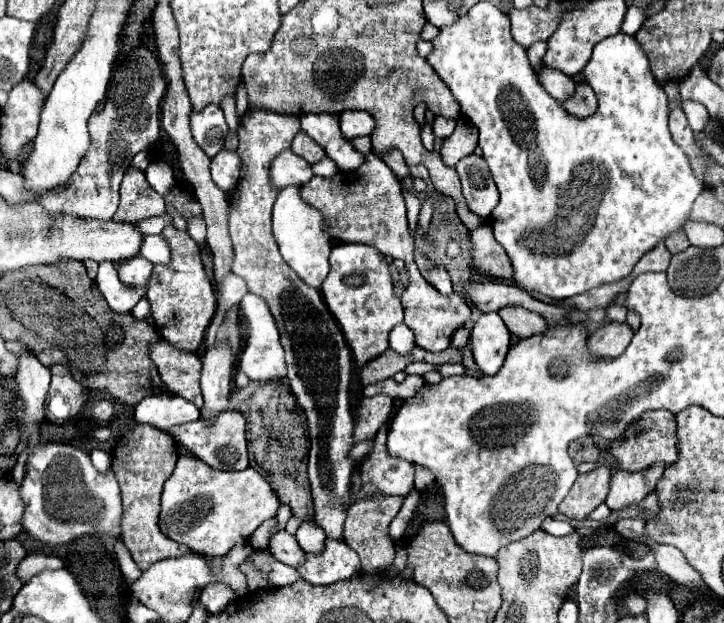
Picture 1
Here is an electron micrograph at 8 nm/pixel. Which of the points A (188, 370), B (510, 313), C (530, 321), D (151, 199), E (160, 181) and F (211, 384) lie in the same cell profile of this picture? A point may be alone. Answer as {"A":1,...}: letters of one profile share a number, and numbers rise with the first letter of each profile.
{"A":1,"B":2,"C":2,"D":3,"E":4,"F":5}

